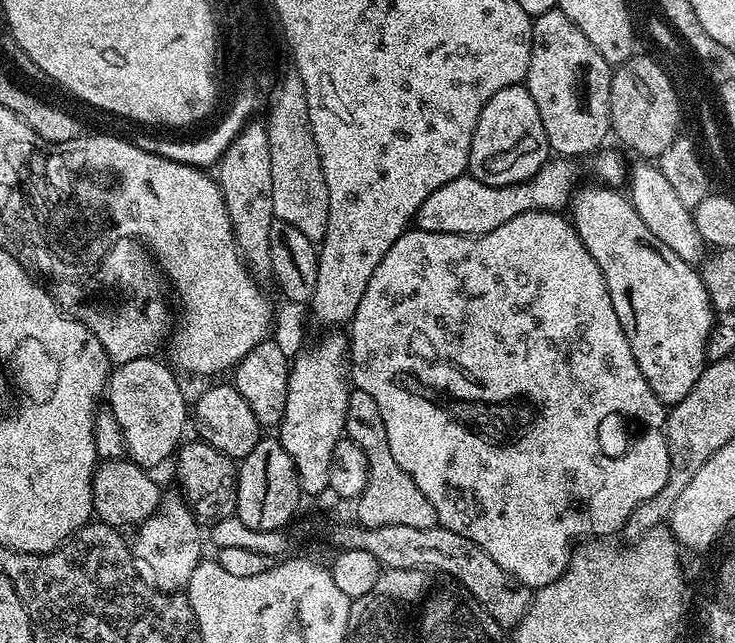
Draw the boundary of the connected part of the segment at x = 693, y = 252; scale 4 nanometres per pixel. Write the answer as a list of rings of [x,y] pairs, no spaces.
[[[636,162],[640,164],[631,165],[626,176],[626,195],[632,201],[634,210],[638,210],[638,218],[646,222],[650,229],[650,234],[658,238],[658,242],[663,242],[678,258],[682,258],[686,263],[696,266],[705,259],[706,245],[702,234],[692,221],[692,209],[682,206],[682,201],[678,199],[678,193],[671,188],[666,174],[652,162]]]

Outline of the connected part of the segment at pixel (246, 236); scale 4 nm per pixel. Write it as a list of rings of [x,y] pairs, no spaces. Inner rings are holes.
[[[258,120],[249,124],[235,136],[216,166],[217,183],[223,194],[232,233],[240,255],[258,276],[271,273],[272,254],[269,250],[269,230],[274,219],[272,202],[272,167],[270,163],[269,136],[266,124]]]

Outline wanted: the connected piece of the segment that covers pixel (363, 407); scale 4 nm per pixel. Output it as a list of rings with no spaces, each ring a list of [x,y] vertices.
[[[355,390],[348,393],[346,406],[346,422],[344,423],[344,436],[359,446],[362,454],[366,454],[368,463],[368,477],[366,490],[355,501],[355,519],[366,528],[378,526],[415,526],[417,530],[437,527],[436,511],[430,506],[430,498],[414,486],[414,478],[398,466],[394,454],[390,454],[390,441],[386,439],[386,426],[382,422],[382,414],[374,403],[370,394]]]

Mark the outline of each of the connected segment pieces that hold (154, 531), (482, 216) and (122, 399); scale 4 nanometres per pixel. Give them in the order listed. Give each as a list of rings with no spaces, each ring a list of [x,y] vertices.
[[[172,490],[169,496],[167,493],[156,507],[156,513],[135,529],[136,541],[133,539],[130,544],[139,579],[161,592],[183,589],[194,566],[198,566],[202,559],[199,527],[195,514],[189,510],[179,491]]]
[[[552,158],[526,182],[511,184],[502,188],[486,186],[486,182],[478,182],[471,174],[454,178],[454,182],[446,182],[446,186],[438,186],[426,202],[417,210],[414,224],[421,232],[441,232],[442,234],[458,234],[459,236],[481,236],[490,230],[498,230],[510,218],[518,218],[518,214],[530,211],[560,212],[569,207],[570,201],[577,191],[576,168],[571,159]]]
[[[146,355],[115,365],[106,389],[106,404],[114,418],[118,418],[127,459],[149,470],[179,449],[185,439],[184,423],[190,420],[190,404],[184,401],[184,392],[176,381],[177,373],[167,363],[152,359],[151,355]]]

